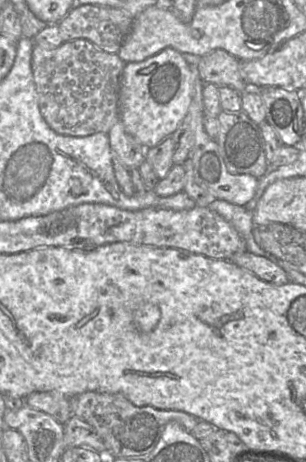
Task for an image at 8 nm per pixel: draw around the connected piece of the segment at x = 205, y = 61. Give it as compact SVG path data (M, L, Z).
M217 49L201 57L196 69L198 77L206 84L244 92L246 82L242 76L241 62L225 50Z

